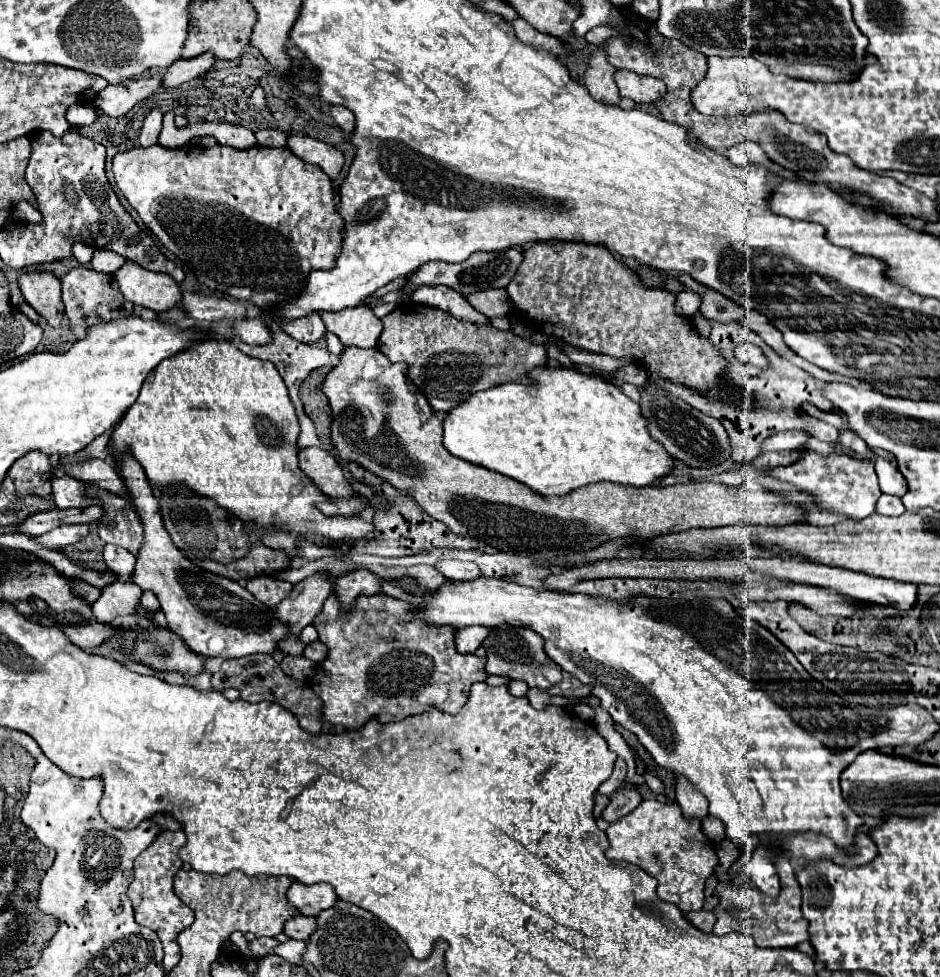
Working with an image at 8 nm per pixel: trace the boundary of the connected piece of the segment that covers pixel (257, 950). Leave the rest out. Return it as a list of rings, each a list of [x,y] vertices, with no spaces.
[[[257,937],[251,941],[251,951],[257,955],[257,957],[265,957],[265,955],[271,955],[273,953],[273,947],[277,945],[279,941],[273,939],[273,937]]]

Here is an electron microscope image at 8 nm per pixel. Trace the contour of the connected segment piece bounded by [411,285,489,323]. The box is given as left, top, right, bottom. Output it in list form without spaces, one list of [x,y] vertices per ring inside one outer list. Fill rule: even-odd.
[[[423,285],[423,287],[417,287],[413,291],[411,299],[415,303],[431,305],[431,307],[437,307],[441,311],[447,311],[457,319],[465,319],[465,321],[473,321],[473,323],[489,323],[489,319],[485,315],[481,315],[479,311],[475,311],[463,295],[459,295],[457,291],[451,291],[447,287],[427,287],[427,285]]]

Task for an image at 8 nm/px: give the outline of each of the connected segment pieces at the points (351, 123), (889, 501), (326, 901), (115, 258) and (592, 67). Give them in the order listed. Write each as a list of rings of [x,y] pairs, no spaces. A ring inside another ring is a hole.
[[[333,105],[331,107],[331,117],[333,117],[335,125],[341,127],[345,133],[353,133],[353,129],[355,129],[355,115],[349,109],[345,109],[341,105]]]
[[[882,494],[876,503],[875,511],[885,516],[900,516],[905,512],[905,507],[899,497]]]
[[[293,881],[293,885],[287,891],[287,899],[297,907],[301,915],[317,917],[321,911],[329,909],[339,897],[331,885],[303,885],[299,881]]]
[[[95,249],[95,255],[93,255],[93,269],[99,271],[99,273],[109,273],[113,275],[117,269],[123,267],[127,259],[113,253],[113,251],[107,251],[107,249]]]
[[[595,49],[591,51],[587,59],[587,71],[585,71],[585,87],[593,95],[593,99],[603,101],[603,103],[613,103],[617,105],[621,101],[615,85],[615,67],[607,61],[607,51],[605,49]]]

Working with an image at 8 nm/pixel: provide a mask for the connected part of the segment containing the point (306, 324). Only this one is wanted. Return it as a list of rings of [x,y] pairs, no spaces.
[[[309,315],[303,319],[295,319],[295,323],[281,323],[281,329],[291,335],[297,341],[303,343],[315,343],[321,337],[325,337],[325,325],[319,319],[319,315]]]

